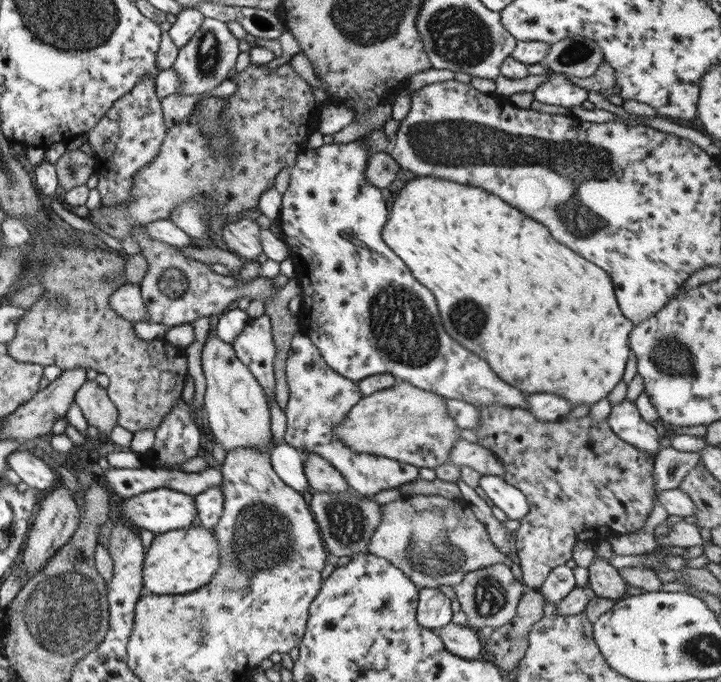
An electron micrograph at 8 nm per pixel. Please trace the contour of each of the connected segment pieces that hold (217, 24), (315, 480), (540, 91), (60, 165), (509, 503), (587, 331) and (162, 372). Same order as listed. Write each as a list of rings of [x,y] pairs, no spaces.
[[[205,18],[194,36],[180,47],[178,58],[171,66],[181,80],[181,87],[176,92],[181,96],[198,96],[206,94],[213,88],[220,86],[229,78],[229,72],[233,70],[238,55],[240,39],[234,37],[225,22],[214,18]]]
[[[308,453],[303,465],[312,490],[337,493],[351,489],[343,474],[319,454]]]
[[[552,71],[547,80],[533,90],[533,96],[538,102],[566,108],[582,105],[587,100],[588,93],[588,90],[572,83],[564,73]]]
[[[80,149],[66,150],[53,165],[60,186],[68,191],[88,182],[94,172],[95,160]]]
[[[482,475],[479,485],[492,504],[500,508],[510,520],[521,520],[528,514],[530,505],[525,494],[501,476]]]
[[[414,177],[400,189],[398,196],[392,202],[388,220],[383,226],[381,235],[388,248],[391,248],[400,259],[404,260],[404,264],[408,266],[410,273],[414,274],[414,278],[420,284],[424,284],[428,290],[432,290],[432,294],[436,296],[442,325],[443,328],[446,328],[445,332],[454,340],[458,340],[464,348],[472,350],[474,354],[483,358],[492,366],[492,370],[501,379],[504,379],[504,382],[515,386],[521,390],[520,392],[527,395],[546,392],[568,400],[573,407],[592,406],[598,400],[606,398],[614,386],[622,380],[631,350],[628,336],[634,325],[618,307],[610,276],[596,264],[592,264],[576,254],[571,248],[566,248],[560,242],[556,242],[540,222],[524,216],[520,210],[502,202],[502,199],[495,194],[476,185],[460,184],[445,178]]]
[[[74,232],[74,241],[62,245],[62,256],[58,264],[47,259],[40,272],[39,283],[46,288],[42,299],[26,308],[24,317],[16,326],[16,335],[7,345],[8,354],[21,363],[39,364],[42,366],[58,366],[62,369],[78,367],[93,368],[98,373],[107,374],[109,386],[107,394],[116,406],[117,425],[123,426],[132,433],[154,429],[163,422],[165,416],[182,398],[184,382],[188,378],[187,362],[184,348],[174,346],[164,340],[141,340],[134,332],[134,324],[121,318],[110,308],[110,296],[118,288],[126,285],[124,281],[125,260],[120,253],[109,254],[102,249],[86,250]]]

